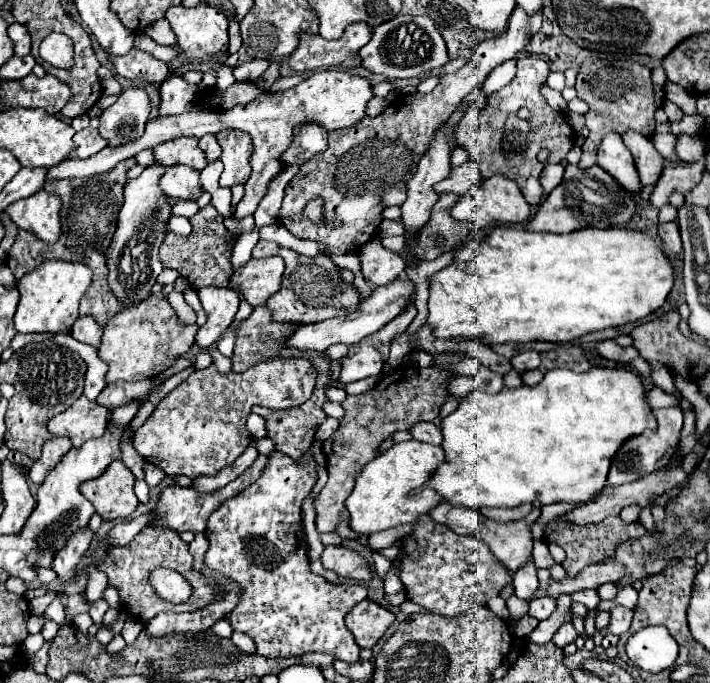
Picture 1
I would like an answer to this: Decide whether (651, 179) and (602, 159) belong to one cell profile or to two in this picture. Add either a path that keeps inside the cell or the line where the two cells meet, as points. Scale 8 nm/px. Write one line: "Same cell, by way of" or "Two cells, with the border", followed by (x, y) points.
Two cells, with the border (621, 135), (623, 144), (631, 151), (641, 184), (644, 187)

